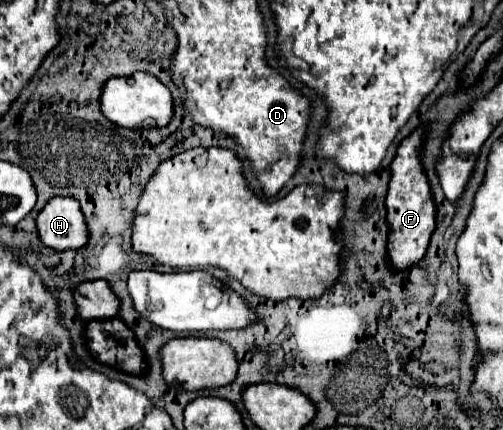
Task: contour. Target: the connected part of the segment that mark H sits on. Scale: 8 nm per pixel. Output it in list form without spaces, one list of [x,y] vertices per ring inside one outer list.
[[[51,198],[37,214],[35,224],[41,242],[57,252],[81,248],[87,242],[87,224],[73,198]]]

